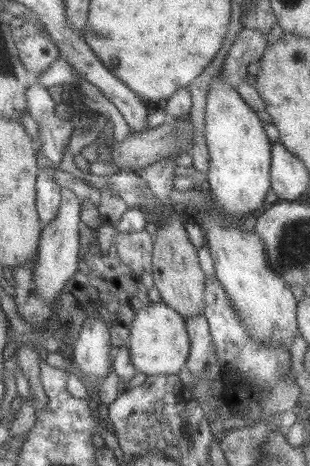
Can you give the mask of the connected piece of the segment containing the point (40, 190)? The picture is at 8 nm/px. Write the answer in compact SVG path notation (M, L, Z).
M51 165L43 167L35 178L35 208L42 226L56 217L60 205L61 187L54 180L54 169Z

